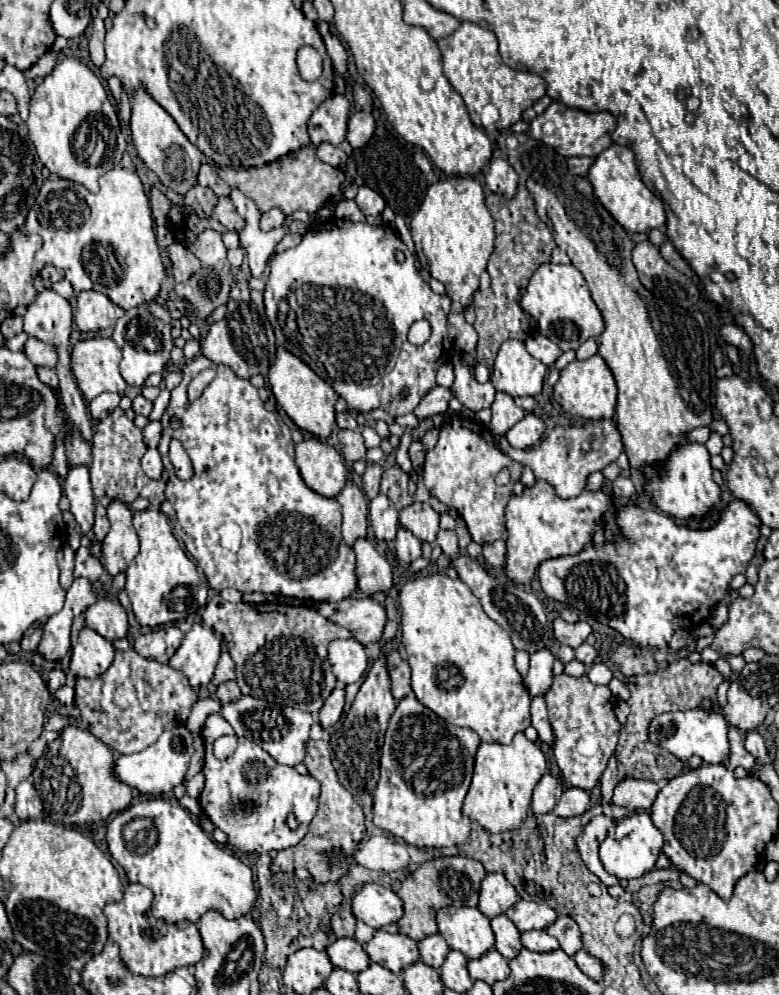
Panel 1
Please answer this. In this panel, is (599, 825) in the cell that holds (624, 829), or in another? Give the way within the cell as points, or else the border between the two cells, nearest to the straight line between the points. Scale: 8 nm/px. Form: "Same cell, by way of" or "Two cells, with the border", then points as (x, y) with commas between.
Two cells, with the border (615, 823), (599, 846), (599, 856), (605, 870), (619, 879)

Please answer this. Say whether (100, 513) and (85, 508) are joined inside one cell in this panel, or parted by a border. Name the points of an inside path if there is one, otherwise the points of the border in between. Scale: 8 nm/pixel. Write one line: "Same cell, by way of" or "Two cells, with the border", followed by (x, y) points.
Two cells, with the border (97, 502), (93, 526), (94, 541), (102, 542)

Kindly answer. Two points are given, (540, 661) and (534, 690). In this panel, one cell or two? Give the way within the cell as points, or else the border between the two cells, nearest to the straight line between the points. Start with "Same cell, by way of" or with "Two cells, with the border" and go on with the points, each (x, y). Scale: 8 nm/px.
Same cell, by way of (541, 676)

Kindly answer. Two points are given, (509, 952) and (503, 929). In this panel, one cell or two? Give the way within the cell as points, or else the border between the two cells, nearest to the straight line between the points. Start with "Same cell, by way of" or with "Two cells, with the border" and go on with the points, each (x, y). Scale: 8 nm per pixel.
Same cell, by way of (505, 950)

